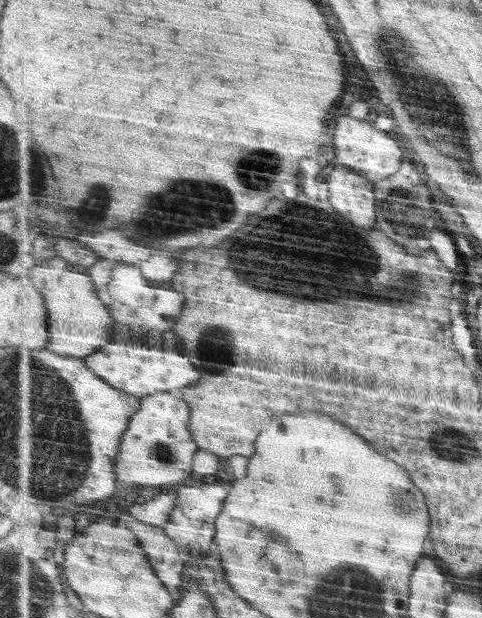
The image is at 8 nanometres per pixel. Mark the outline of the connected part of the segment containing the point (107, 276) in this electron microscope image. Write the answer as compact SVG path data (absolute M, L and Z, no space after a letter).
M102 259L89 270L89 273L97 284L97 291L101 293L100 298L113 312L118 326L123 330L173 330L177 319L183 315L187 295L177 291L171 284L169 287L155 287L153 283L149 283L149 278L143 275L141 267L137 265L117 262L111 267L111 261Z

